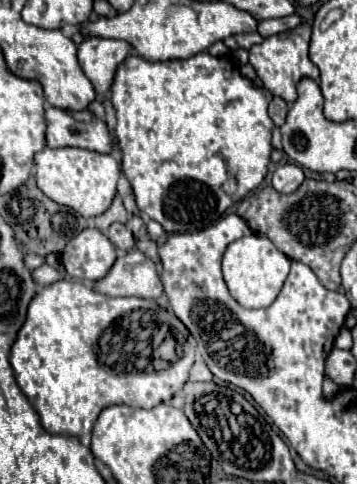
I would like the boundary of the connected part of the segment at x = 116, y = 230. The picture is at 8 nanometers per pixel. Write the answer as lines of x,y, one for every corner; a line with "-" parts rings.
111,223
107,237
111,239
111,243
113,243
115,247
119,247
119,249
123,249
123,251
129,251
129,249
135,247
133,233
131,233
129,227
123,225
123,223

